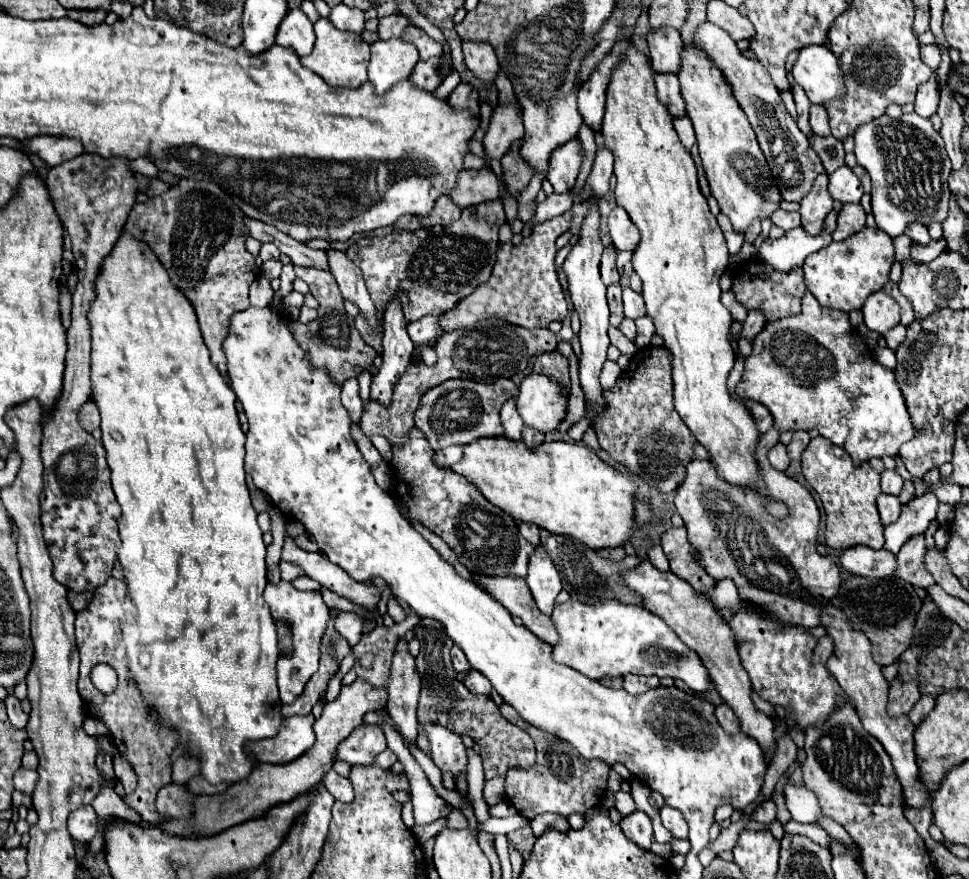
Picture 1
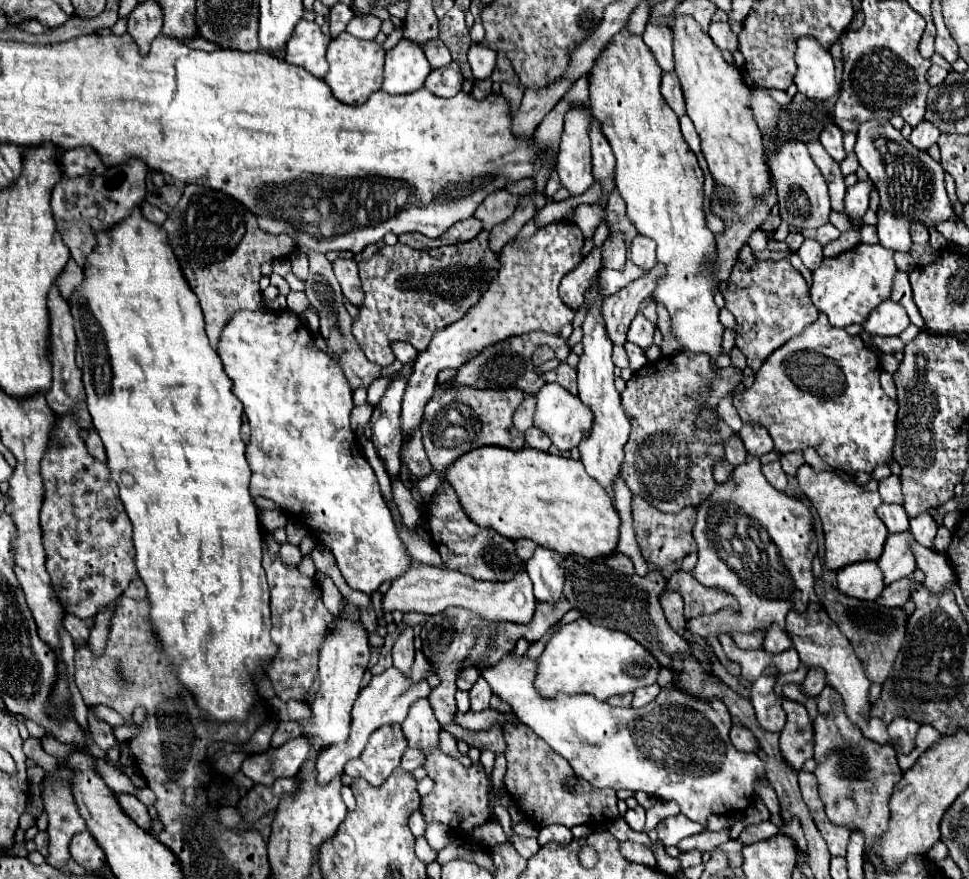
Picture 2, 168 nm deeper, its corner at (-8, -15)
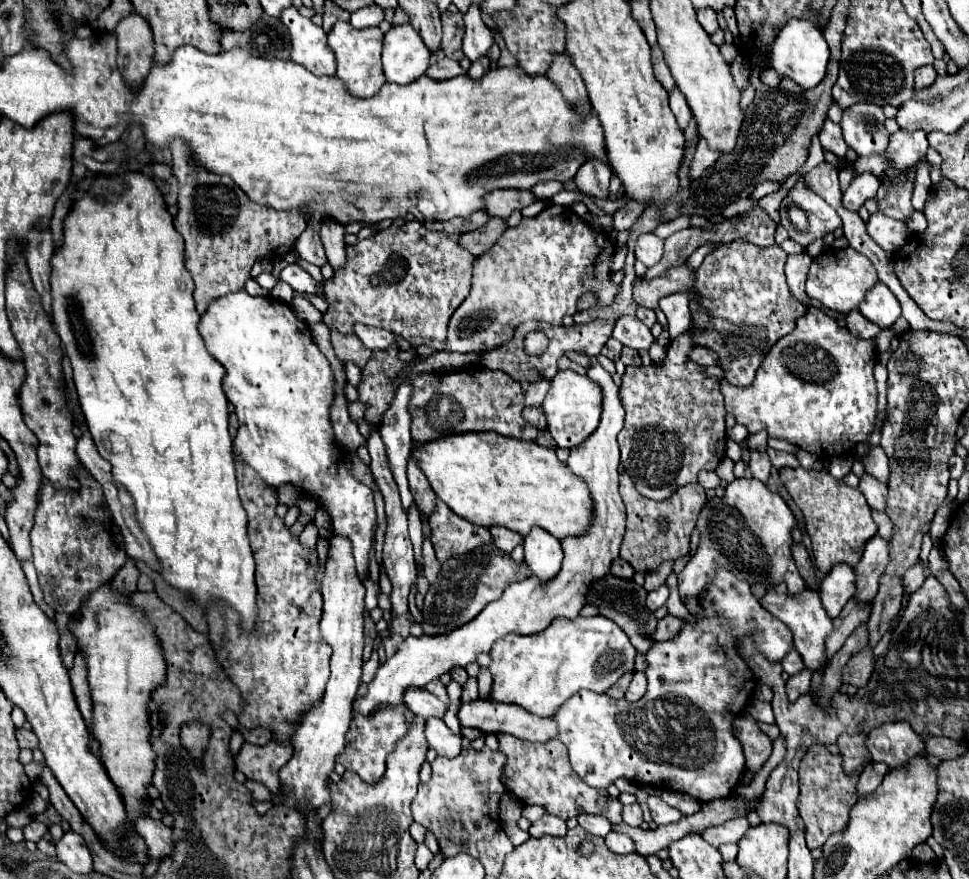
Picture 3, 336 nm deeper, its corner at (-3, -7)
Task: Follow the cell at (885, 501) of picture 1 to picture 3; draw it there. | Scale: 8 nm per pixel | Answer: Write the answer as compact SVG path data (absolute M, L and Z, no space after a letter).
M864 473L862 479L860 479L860 491L864 493L868 505L874 511L886 511L886 499L888 499L886 485L878 483L874 477L870 477L868 473Z

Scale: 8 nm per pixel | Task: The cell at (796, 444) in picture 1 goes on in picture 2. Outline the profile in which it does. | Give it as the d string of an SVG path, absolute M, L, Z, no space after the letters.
M797 451L797 453L785 453L785 455L781 455L779 463L781 463L781 467L783 467L783 471L787 475L795 475L797 469L805 463L805 459L803 459L803 453Z

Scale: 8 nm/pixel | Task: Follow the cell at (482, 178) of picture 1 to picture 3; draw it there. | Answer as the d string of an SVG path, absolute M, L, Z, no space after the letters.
M496 189L484 195L484 211L490 217L510 217L512 211L524 209L534 203L536 197L526 189Z

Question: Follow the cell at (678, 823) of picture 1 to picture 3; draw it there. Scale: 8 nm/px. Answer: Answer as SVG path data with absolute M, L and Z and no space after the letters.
M648 797L648 807L650 807L650 813L652 813L652 821L654 821L658 827L676 823L676 821L680 821L680 819L684 817L682 811L678 811L676 807L670 807L670 805L664 803L660 797Z

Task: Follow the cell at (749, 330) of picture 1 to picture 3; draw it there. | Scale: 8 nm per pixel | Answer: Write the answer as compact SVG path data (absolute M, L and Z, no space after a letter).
M698 347L698 349L690 351L690 359L692 359L694 363L704 365L704 367L718 363L718 355L714 355L714 351L710 351L710 347L708 347L708 349L706 349L706 347Z

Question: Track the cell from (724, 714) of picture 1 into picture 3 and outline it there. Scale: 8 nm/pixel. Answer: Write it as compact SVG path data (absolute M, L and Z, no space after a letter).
M740 713L734 719L732 727L734 727L736 739L742 743L744 757L746 757L746 769L752 775L756 775L772 753L772 741L758 729L756 721L748 713Z

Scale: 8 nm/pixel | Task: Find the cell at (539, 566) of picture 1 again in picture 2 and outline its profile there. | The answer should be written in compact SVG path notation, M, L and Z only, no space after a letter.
M537 547L531 559L525 563L527 573L535 587L535 599L545 603L555 603L563 593L565 583L565 567L563 567L563 555L547 549Z

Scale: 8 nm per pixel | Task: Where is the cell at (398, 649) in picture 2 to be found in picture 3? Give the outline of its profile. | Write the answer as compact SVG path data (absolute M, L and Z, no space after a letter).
M372 425L370 437L368 437L368 451L370 451L370 457L372 457L370 471L372 471L374 481L376 481L378 489L384 495L384 501L386 501L388 529L386 529L386 541L384 541L384 567L386 567L386 573L388 573L388 577L392 581L392 587L394 587L392 589L392 595L390 595L390 601L392 601L392 617L398 619L398 617L410 613L410 609L408 609L408 595L410 595L412 583L416 581L418 573L416 573L412 543L410 543L410 537L408 537L406 511L404 511L404 507L400 503L400 495L398 495L398 487L394 483L394 477L390 475L390 465L386 463L386 447L382 447L382 437L378 435L378 425Z

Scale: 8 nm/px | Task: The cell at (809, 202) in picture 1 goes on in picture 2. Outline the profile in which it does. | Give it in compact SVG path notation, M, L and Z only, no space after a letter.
M805 239L805 243L799 247L797 255L801 257L803 265L809 269L809 271L815 271L819 267L819 263L823 261L823 255L821 255L821 245L817 241L811 241L811 239Z

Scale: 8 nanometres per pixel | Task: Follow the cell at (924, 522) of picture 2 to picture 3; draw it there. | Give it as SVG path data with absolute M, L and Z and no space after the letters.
M918 561L916 565L912 565L912 567L904 573L904 587L906 587L906 591L910 591L910 593L914 593L924 581L926 581L926 575L924 575L924 565L922 565L922 561Z

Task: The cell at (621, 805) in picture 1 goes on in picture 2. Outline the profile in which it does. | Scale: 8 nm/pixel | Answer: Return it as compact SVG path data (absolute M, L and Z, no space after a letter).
M637 805L635 809L629 809L629 811L625 813L625 821L627 821L627 825L629 825L631 829L643 831L643 827L645 827L645 809L643 809L641 805Z

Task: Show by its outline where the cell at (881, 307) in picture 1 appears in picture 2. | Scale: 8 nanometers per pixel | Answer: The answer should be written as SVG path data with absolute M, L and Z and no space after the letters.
M887 299L879 307L875 307L863 325L863 329L867 333L883 335L883 337L899 335L905 327L909 327L909 317L907 317L905 309L891 299Z

